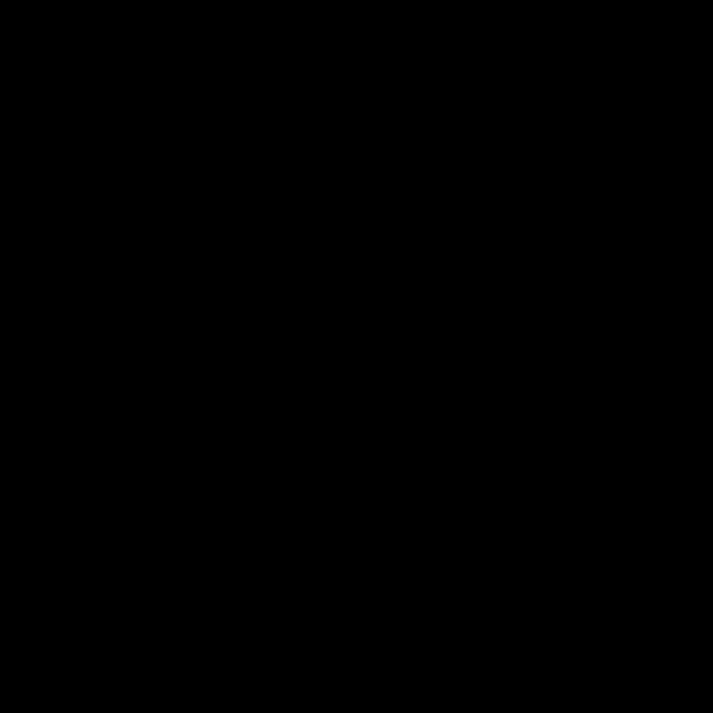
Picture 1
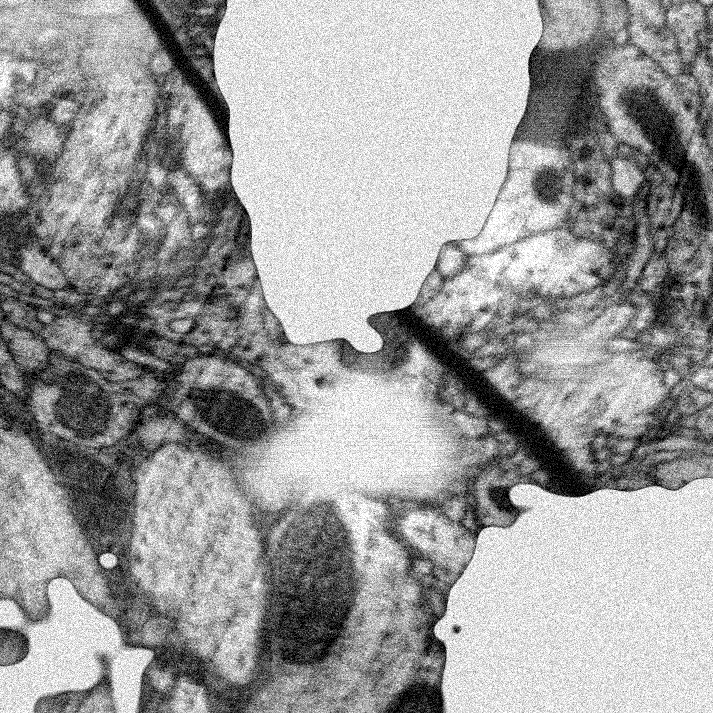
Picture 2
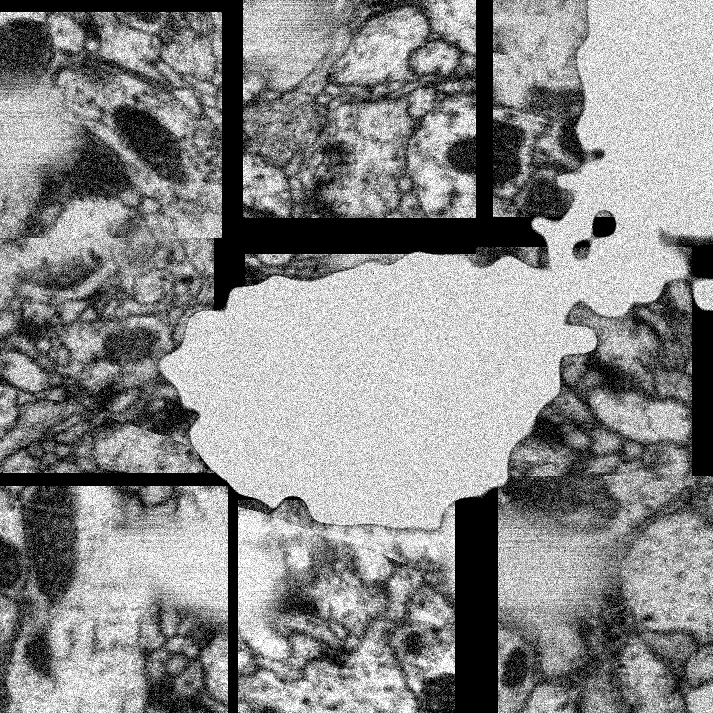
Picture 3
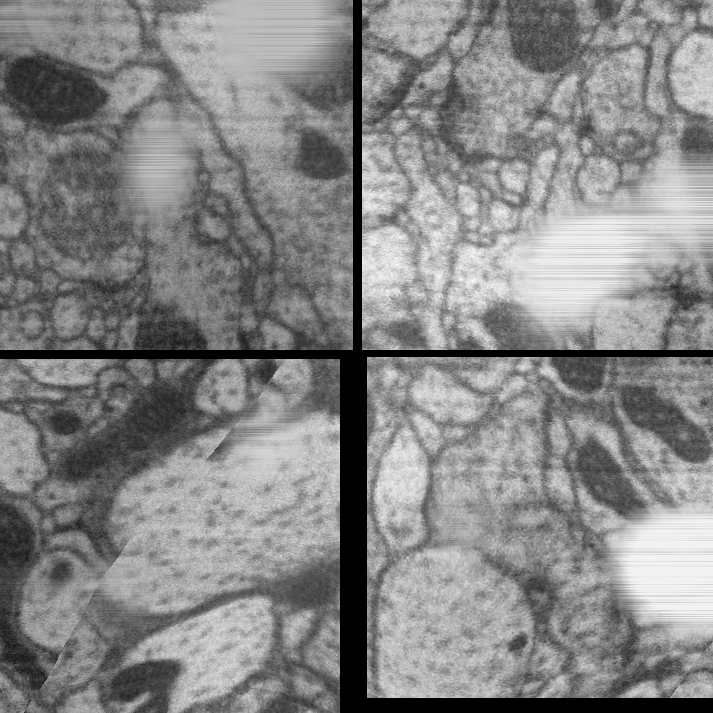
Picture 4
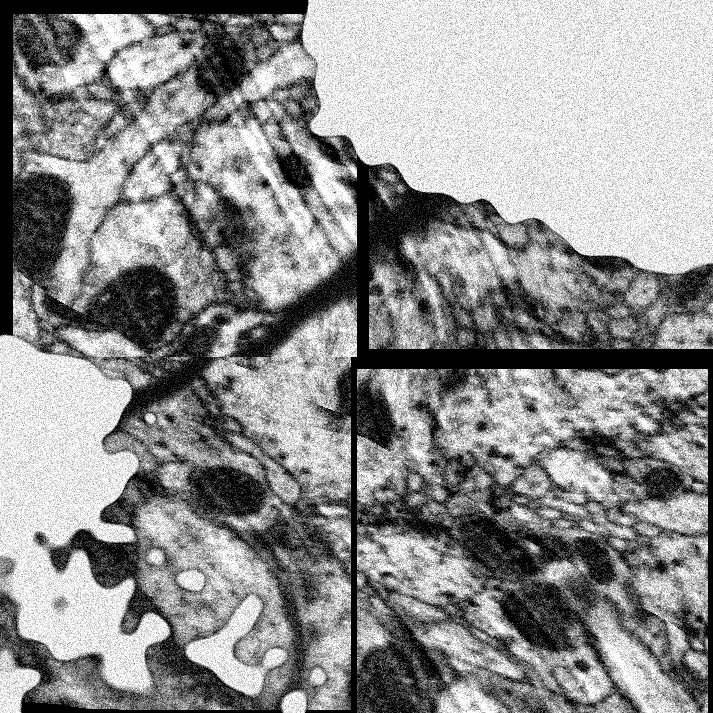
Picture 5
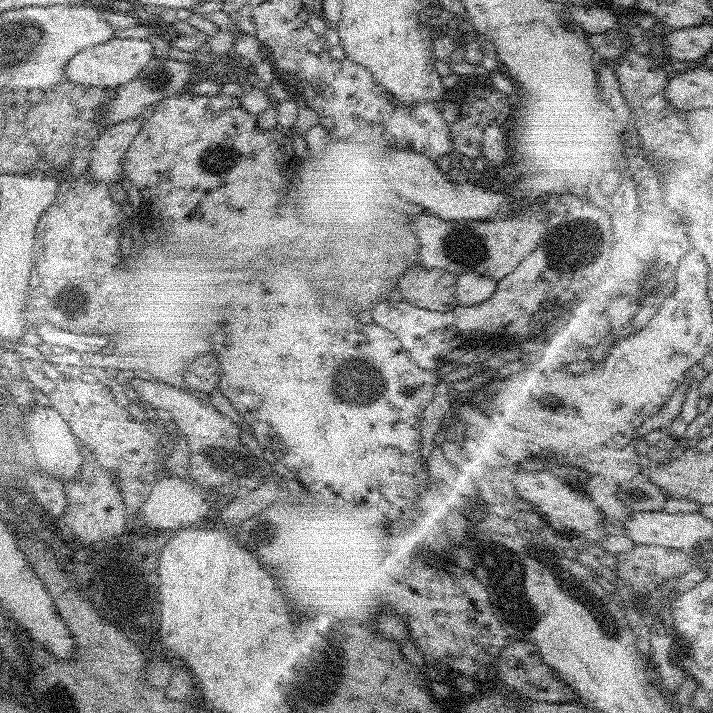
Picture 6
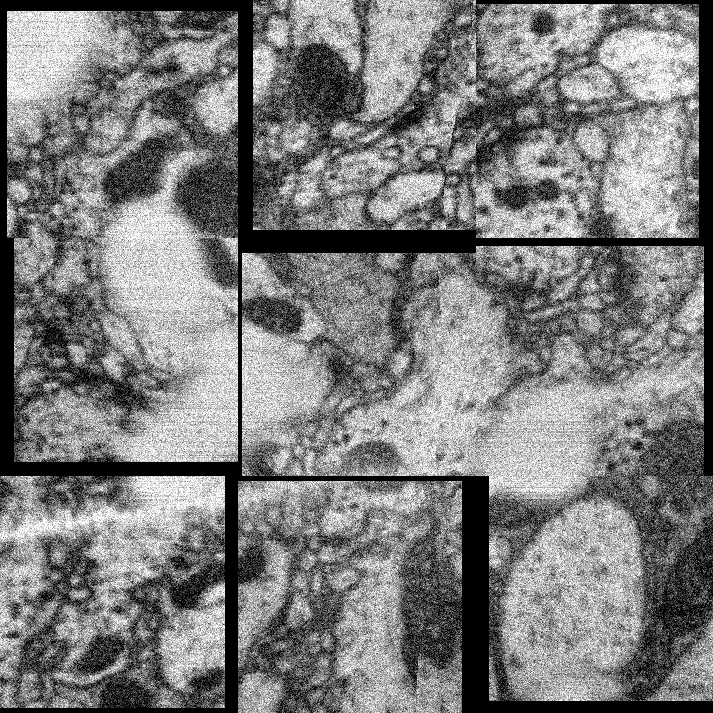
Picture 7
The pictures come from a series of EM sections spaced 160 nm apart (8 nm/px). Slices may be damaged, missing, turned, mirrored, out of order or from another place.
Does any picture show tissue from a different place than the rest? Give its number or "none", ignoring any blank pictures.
4

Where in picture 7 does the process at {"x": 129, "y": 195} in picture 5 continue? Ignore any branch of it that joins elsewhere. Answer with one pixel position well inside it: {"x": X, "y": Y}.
{"x": 591, "y": 140}

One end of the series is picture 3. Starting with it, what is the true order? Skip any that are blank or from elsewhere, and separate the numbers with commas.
3, 7, 2, 6, 5

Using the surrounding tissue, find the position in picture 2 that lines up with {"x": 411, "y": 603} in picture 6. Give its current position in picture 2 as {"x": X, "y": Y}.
{"x": 419, "y": 558}

